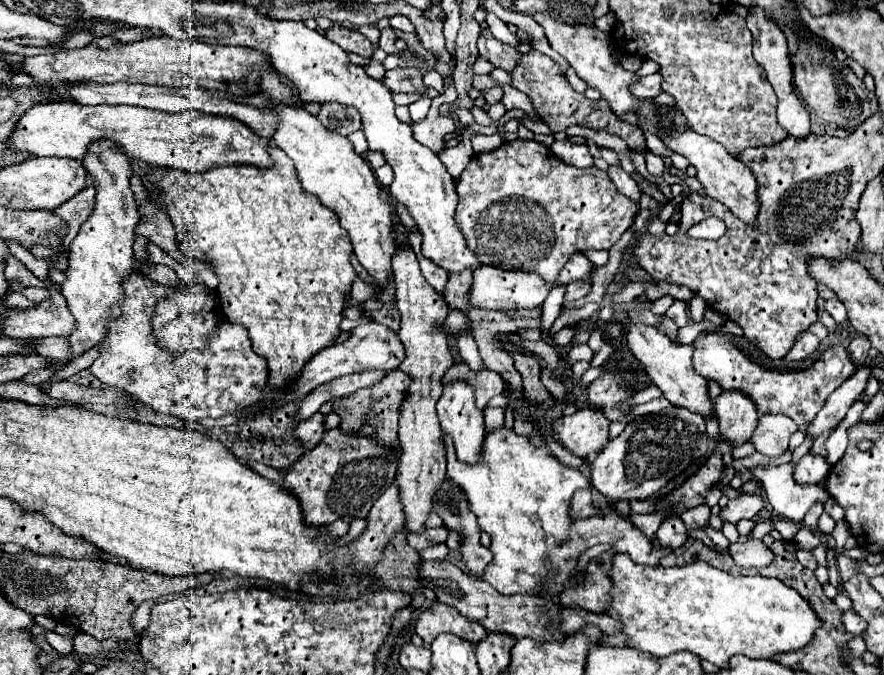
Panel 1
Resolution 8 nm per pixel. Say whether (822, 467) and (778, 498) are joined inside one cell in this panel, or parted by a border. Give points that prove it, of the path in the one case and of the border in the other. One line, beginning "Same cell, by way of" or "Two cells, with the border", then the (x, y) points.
Two cells, with the border (809, 452), (807, 455), (804, 455), (802, 459), (800, 459), (800, 462), (795, 466), (794, 479), (800, 485), (818, 484)

